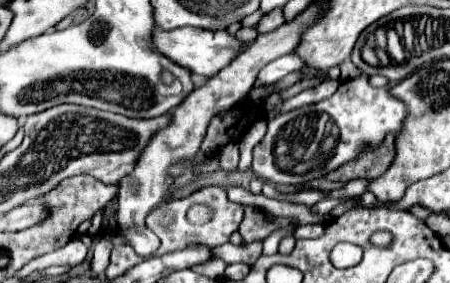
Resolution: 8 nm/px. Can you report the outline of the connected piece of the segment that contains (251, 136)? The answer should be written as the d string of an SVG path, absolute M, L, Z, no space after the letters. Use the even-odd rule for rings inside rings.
M259 119L255 121L249 131L245 131L241 143L239 143L239 149L241 149L241 161L239 161L239 171L247 171L251 167L251 159L253 159L253 147L265 137L267 133L267 121L265 119Z

